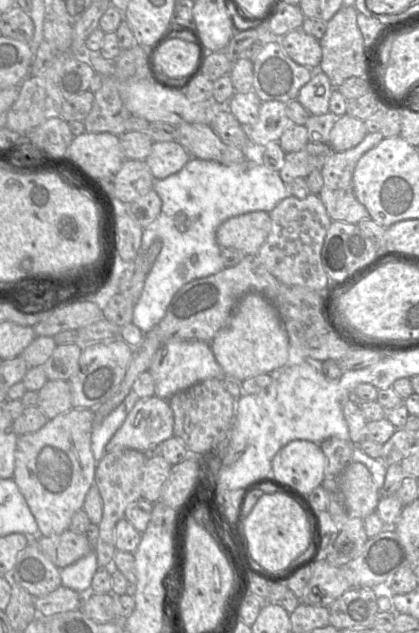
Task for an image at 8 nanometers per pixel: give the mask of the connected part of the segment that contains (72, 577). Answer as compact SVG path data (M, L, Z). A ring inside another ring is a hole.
M94 550L65 568L60 569L62 586L82 595L90 593L91 583L98 570L97 556Z

